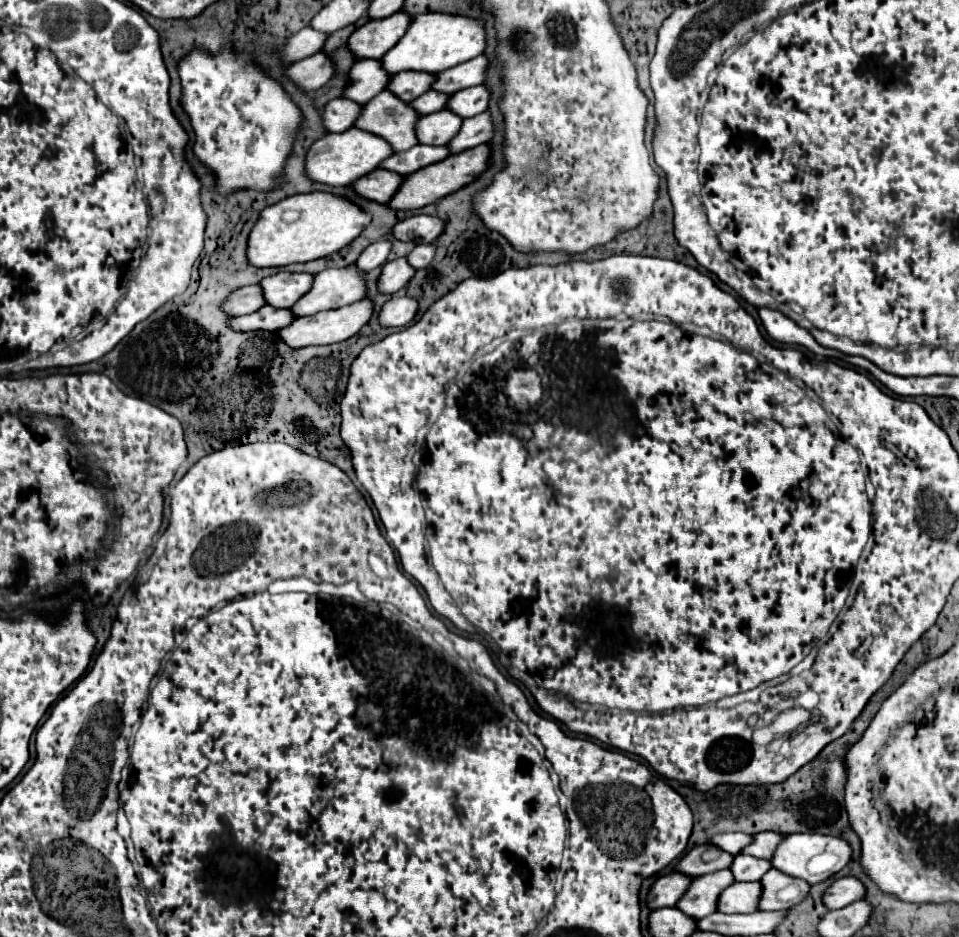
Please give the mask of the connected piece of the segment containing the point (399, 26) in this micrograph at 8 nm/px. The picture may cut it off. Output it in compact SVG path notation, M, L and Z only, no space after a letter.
M402 11L396 15L390 15L386 19L368 21L366 25L358 27L348 37L348 49L354 55L354 59L382 59L386 51L404 35L410 23L410 15L404 15Z

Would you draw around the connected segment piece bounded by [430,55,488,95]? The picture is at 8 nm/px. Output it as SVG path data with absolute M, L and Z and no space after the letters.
M478 55L466 63L460 63L456 67L450 67L448 71L440 71L434 75L434 81L430 89L438 93L452 95L460 89L468 89L474 85L480 85L484 81L484 73L488 67L488 59L484 55Z

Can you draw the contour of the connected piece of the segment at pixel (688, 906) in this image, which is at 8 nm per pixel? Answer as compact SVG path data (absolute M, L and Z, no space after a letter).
M728 869L694 877L690 883L690 889L682 895L676 907L682 913L692 915L692 919L702 919L704 915L712 915L716 911L720 891L724 891L724 887L732 883L734 879Z

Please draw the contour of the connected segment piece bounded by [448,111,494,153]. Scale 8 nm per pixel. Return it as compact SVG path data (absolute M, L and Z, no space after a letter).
M480 113L472 119L464 119L462 123L462 129L458 131L458 135L448 143L450 151L452 153L458 153L458 151L466 151L474 145L482 145L482 143L488 143L492 139L492 119L490 119L490 113Z

